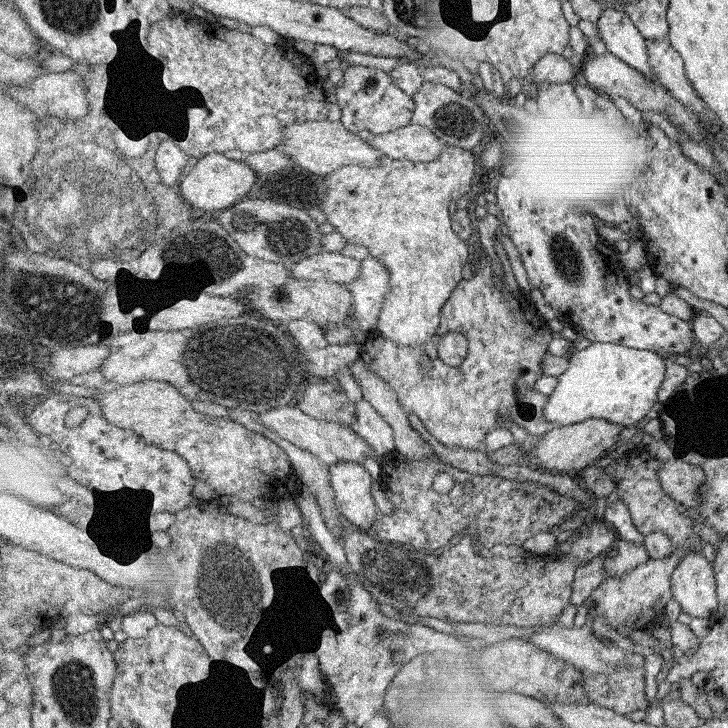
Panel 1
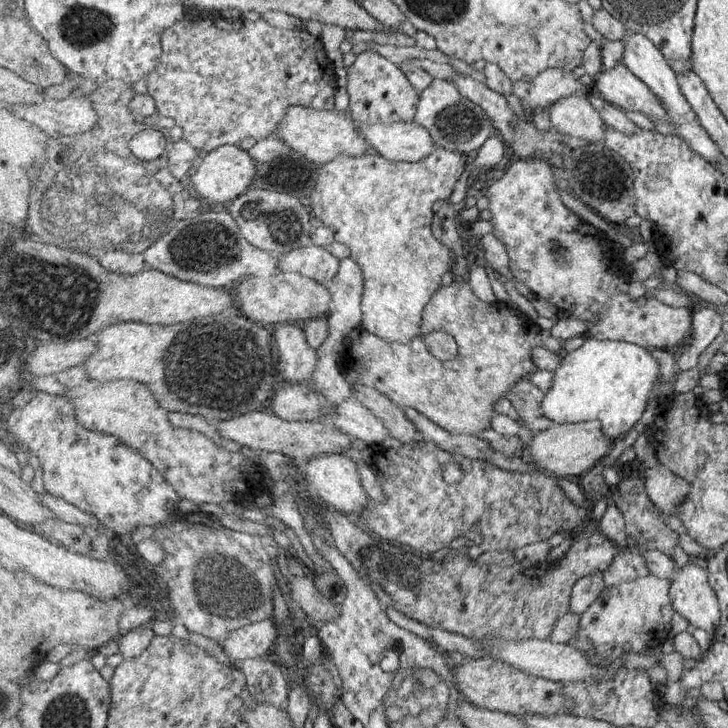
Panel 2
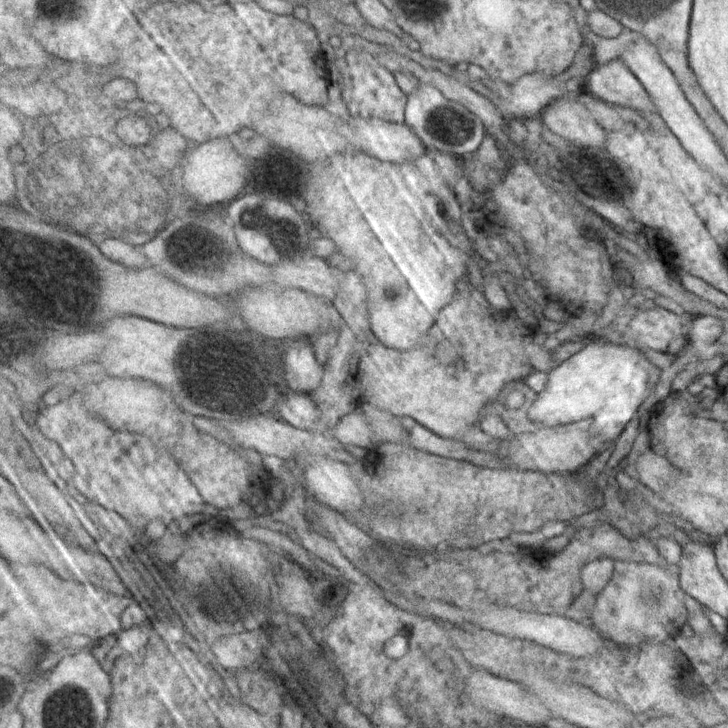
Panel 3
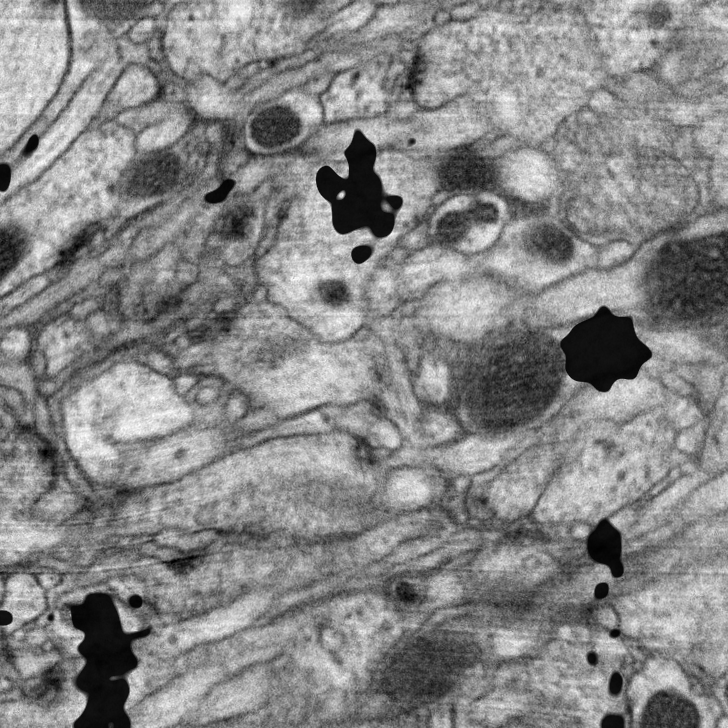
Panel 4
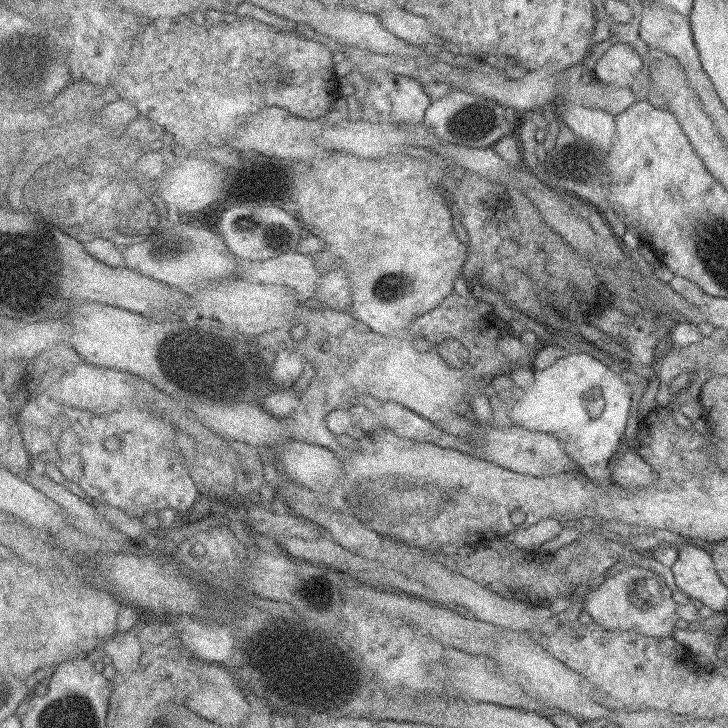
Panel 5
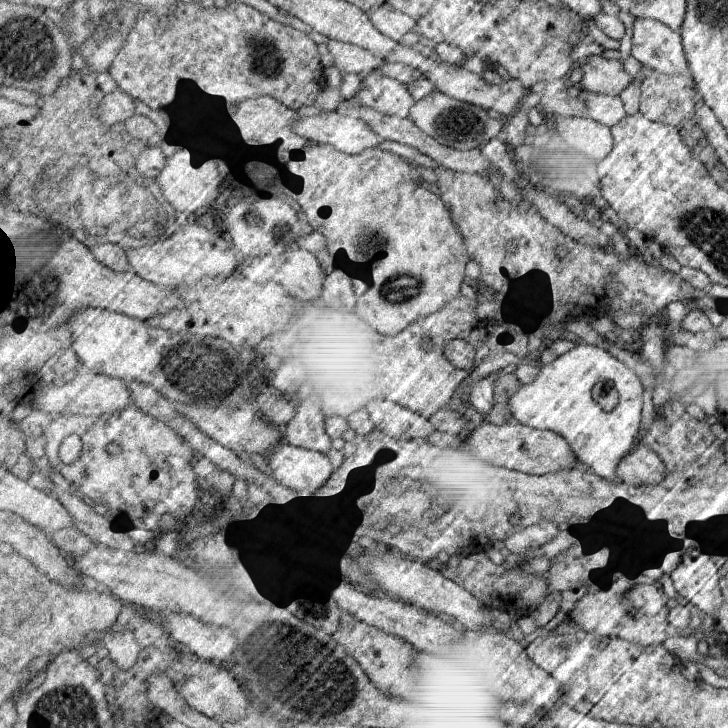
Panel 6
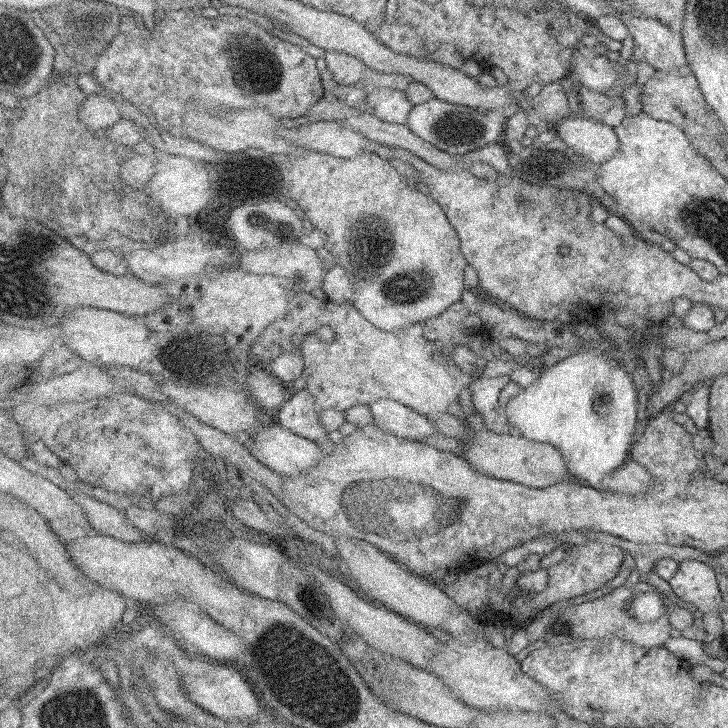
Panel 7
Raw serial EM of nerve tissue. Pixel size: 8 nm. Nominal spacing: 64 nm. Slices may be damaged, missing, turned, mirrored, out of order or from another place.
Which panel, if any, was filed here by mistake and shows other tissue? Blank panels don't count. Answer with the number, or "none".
none

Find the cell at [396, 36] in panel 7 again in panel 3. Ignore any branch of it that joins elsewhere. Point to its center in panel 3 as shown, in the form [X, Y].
[373, 12]

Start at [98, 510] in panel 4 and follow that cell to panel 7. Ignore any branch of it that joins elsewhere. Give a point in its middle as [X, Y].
[561, 408]

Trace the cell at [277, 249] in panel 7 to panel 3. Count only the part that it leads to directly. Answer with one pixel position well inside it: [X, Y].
[316, 276]

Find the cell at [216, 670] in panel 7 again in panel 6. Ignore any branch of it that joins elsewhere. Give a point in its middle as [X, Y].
[214, 695]

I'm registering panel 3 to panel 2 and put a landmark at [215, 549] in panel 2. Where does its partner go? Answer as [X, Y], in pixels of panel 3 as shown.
[224, 554]

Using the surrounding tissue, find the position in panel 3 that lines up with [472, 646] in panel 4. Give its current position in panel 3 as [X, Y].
[261, 657]

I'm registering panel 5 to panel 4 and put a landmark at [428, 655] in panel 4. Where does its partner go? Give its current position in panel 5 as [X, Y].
[297, 654]

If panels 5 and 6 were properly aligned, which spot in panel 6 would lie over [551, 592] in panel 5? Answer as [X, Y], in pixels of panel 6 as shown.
[543, 599]

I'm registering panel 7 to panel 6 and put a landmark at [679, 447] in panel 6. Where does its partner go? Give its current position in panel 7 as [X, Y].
[670, 461]

